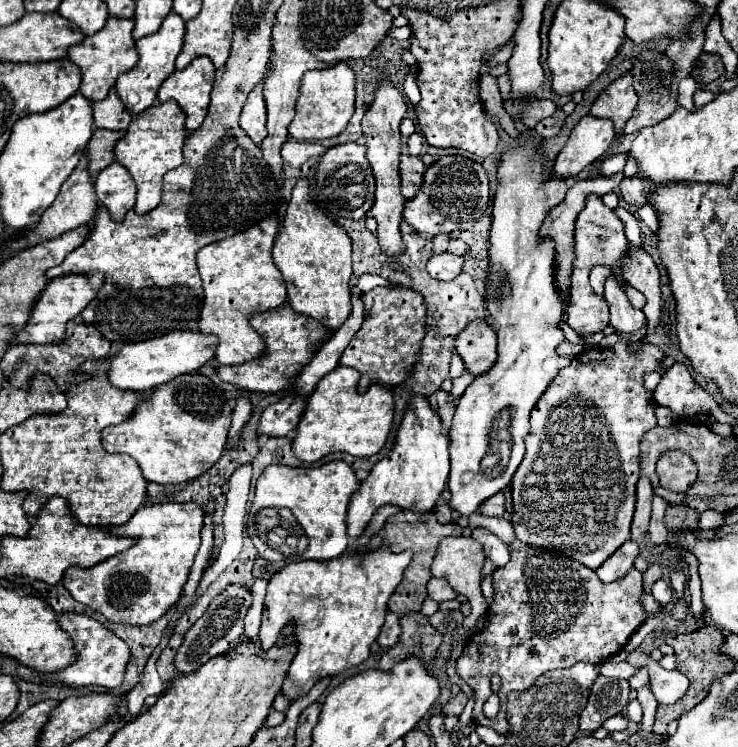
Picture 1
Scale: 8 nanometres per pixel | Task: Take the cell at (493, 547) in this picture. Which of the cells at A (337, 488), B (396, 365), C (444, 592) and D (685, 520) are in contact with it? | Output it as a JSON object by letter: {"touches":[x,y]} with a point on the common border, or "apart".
{"A":"apart","B":"apart","C":"apart","D":"apart"}

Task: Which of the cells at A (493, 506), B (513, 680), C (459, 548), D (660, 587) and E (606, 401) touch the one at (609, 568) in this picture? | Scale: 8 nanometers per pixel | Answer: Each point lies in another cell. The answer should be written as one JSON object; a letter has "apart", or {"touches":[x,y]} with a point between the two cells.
{"A":"apart","B":{"touches":[614,580]},"C":"apart","D":"apart","E":{"touches":[611,553]}}

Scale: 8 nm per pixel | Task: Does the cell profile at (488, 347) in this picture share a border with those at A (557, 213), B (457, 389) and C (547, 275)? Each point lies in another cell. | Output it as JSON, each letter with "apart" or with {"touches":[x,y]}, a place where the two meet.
{"A":"apart","B":{"touches":[470,372]},"C":{"touches":[496,351]}}

